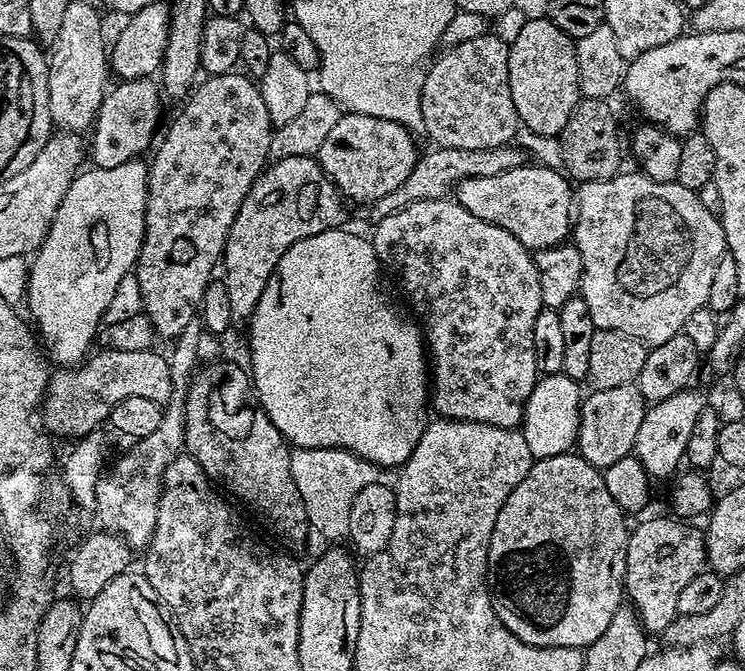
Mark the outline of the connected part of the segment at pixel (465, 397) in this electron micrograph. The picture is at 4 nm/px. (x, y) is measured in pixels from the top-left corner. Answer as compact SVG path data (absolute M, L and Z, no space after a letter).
M455 198L415 200L406 207L399 208L394 214L375 221L374 227L376 229L370 233L370 239L376 251L376 257L380 259L385 269L393 268L396 271L396 276L404 283L409 298L416 303L417 314L415 315L422 325L422 332L426 337L426 348L430 353L430 380L434 385L430 392L430 404L435 415L446 420L482 422L490 426L519 429L524 418L524 407L538 379L534 354L534 322L544 308L544 303L542 302L542 282L535 255L526 245L518 242L518 238L514 238L510 230L502 230L502 226L494 226L482 218L477 218L475 214L470 214L470 210L466 210L466 206L459 204Z

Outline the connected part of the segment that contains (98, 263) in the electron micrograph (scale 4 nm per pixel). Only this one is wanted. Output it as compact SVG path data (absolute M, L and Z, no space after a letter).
M137 158L122 162L122 166L92 166L89 169L89 172L81 171L70 182L70 190L66 190L66 198L62 198L62 206L58 206L58 214L54 214L54 222L31 257L28 269L26 305L32 311L35 331L46 345L47 355L55 363L57 360L60 366L75 366L89 355L93 347L92 339L95 336L97 339L101 331L110 298L114 298L118 282L122 282L122 278L126 278L135 269L144 241L149 165Z

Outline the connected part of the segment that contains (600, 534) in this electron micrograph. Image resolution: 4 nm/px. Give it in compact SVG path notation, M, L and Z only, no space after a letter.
M569 450L562 454L554 454L550 458L536 460L530 466L526 478L514 486L510 498L506 498L506 506L498 510L498 522L494 522L494 534L490 534L490 546L488 547L488 578L492 593L492 605L494 614L522 642L539 648L553 648L554 646L566 646L567 648L579 648L581 650L605 633L610 620L626 600L624 590L624 575L626 574L626 546L628 545L629 525L624 525L626 513L624 509L614 502L610 490L604 481L604 473L595 468L586 458L582 458L575 451Z

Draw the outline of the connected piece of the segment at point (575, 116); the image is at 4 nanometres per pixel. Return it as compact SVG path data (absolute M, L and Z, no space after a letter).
M581 99L570 114L570 122L566 122L559 134L562 168L573 181L609 180L622 171L620 159L624 152L620 149L620 124L610 105L608 100Z

